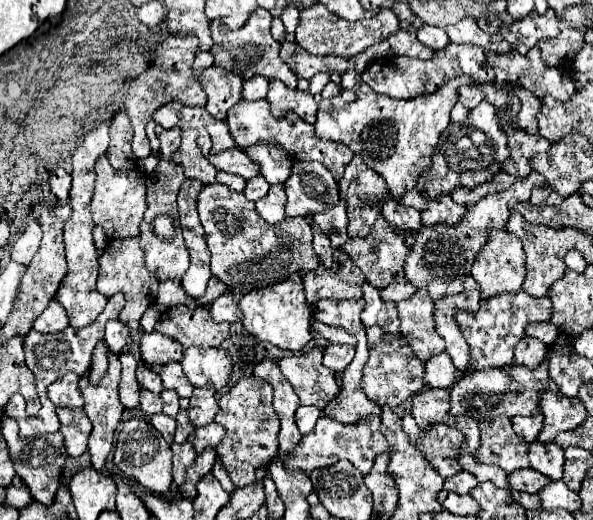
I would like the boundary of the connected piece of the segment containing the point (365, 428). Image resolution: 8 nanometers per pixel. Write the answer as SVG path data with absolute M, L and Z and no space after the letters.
M321 416L317 420L317 426L311 434L303 436L301 444L289 454L285 456L285 466L287 468L293 468L293 470L305 470L307 474L315 468L323 468L323 466L329 466L329 464L335 464L337 460L349 460L353 464L353 458L355 456L355 466L361 474L369 474L373 462L375 462L375 456L379 454L393 454L393 448L389 448L385 436L381 436L381 430L379 430L379 416L369 416L365 420L359 420L355 424L341 424L333 418L327 418L327 416Z

